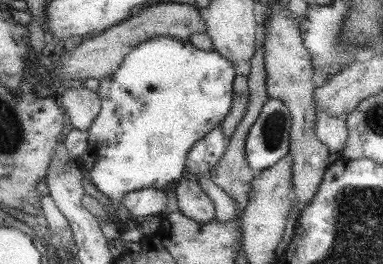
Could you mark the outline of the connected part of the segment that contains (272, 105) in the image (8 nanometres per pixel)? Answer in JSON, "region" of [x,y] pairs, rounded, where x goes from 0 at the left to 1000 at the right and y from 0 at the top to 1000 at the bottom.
{"region":[[[700,371],[637,530],[640,606],[666,659],[752,583],[755,496],[749,405],[731,379]]]}

